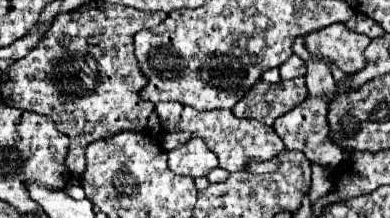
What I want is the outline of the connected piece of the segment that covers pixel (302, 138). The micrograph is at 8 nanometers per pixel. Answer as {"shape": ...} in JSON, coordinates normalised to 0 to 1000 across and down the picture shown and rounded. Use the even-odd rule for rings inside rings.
{"shape":[[[790,445],[764,491],[754,491],[744,518],[733,518],[728,537],[713,537],[708,564],[703,564],[703,601],[728,638],[733,683],[754,683],[754,693],[785,702],[785,720],[800,748],[815,748],[826,766],[862,766],[877,739],[882,702],[846,638],[841,555],[836,555],[841,482],[846,482],[846,454],[836,454],[836,445]]]}

